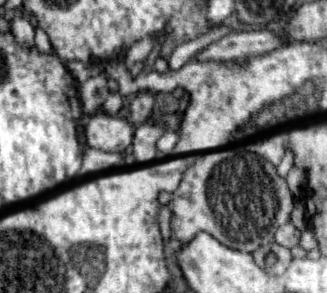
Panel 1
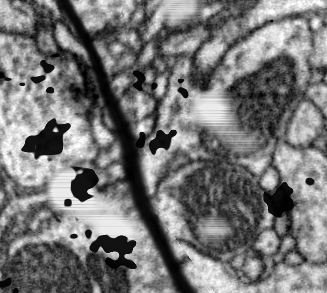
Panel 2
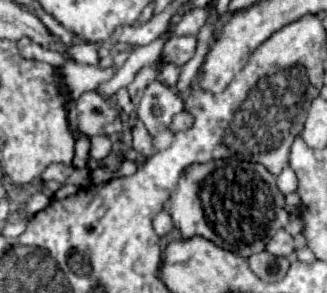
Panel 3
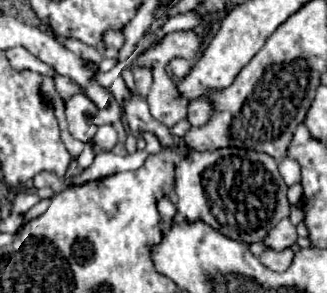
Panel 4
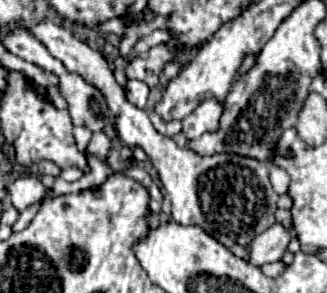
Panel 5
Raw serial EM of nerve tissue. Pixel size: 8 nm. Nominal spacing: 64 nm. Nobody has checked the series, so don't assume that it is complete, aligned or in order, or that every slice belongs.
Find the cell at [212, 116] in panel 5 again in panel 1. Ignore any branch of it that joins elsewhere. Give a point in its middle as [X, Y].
[168, 142]

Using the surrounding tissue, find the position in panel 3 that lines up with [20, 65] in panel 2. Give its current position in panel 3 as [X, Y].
[4, 62]

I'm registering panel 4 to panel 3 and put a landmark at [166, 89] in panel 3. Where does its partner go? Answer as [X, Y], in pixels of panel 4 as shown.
[172, 80]

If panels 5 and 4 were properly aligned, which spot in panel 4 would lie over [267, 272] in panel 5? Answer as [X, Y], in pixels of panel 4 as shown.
[273, 263]

